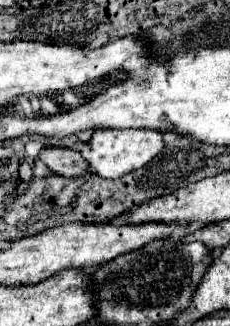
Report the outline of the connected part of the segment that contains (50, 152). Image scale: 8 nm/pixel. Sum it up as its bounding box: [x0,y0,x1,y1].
[38,146,88,178]

